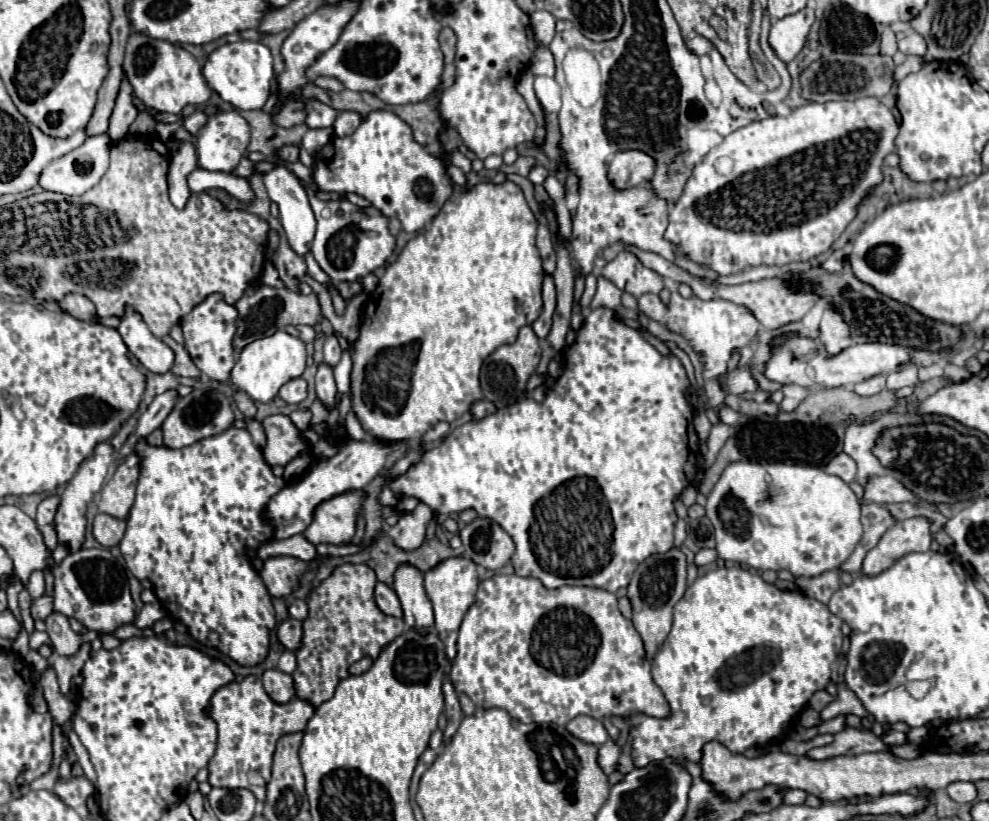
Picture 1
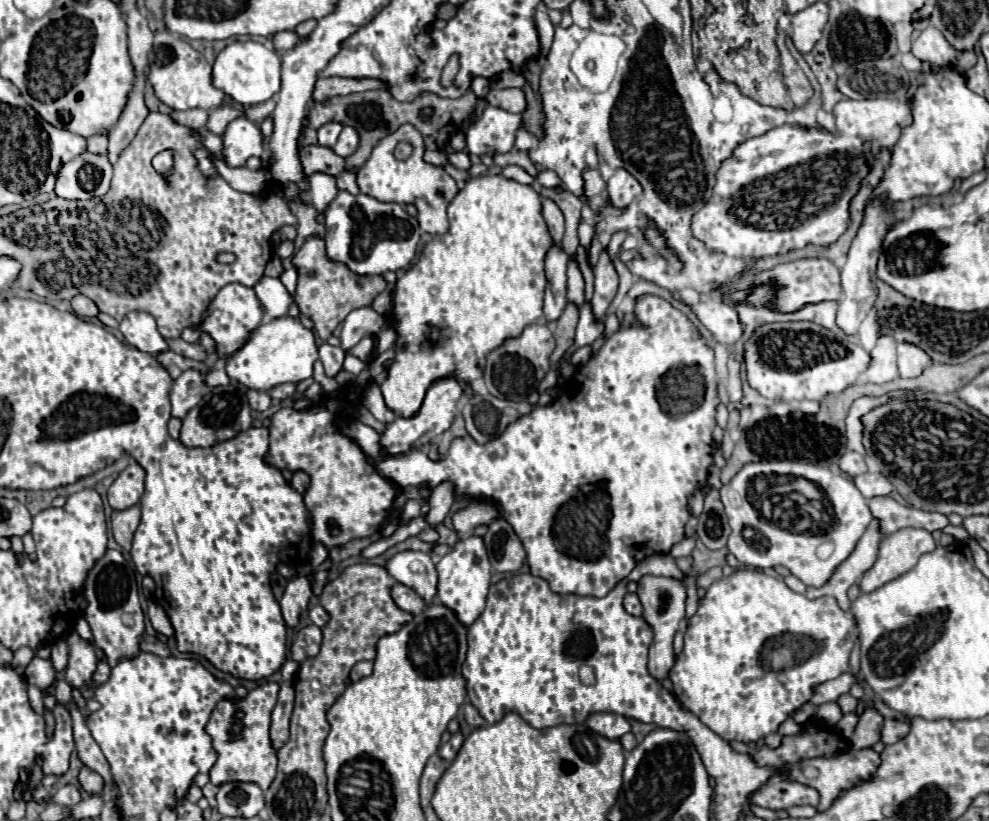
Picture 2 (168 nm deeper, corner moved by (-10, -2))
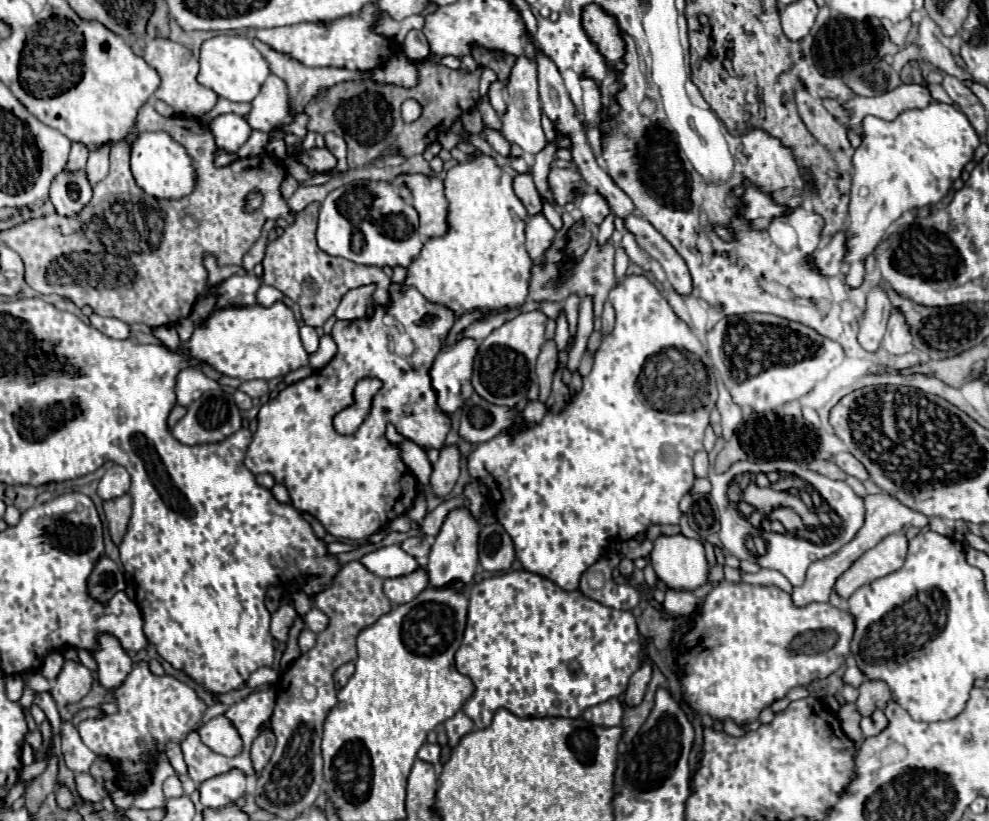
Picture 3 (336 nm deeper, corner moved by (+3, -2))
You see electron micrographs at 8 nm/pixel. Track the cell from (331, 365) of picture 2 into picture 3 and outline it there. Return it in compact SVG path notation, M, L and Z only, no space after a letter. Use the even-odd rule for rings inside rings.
M307 325L301 327L301 341L303 341L303 347L305 347L305 351L309 355L313 355L317 351L317 347L319 347L319 337L317 337L313 327L307 327Z

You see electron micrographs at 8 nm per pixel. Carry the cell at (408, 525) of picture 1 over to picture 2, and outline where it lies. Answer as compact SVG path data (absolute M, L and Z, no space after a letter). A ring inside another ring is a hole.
M444 481L438 487L434 487L430 495L430 513L428 513L428 525L436 527L444 521L444 517L450 511L450 505L454 503L454 483Z

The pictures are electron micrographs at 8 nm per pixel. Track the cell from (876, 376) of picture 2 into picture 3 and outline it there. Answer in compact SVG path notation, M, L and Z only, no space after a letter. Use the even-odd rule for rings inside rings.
M883 285L875 287L867 297L867 307L859 321L859 345L869 351L877 353L881 347L881 339L885 335L885 327L891 315L891 303L883 291Z

